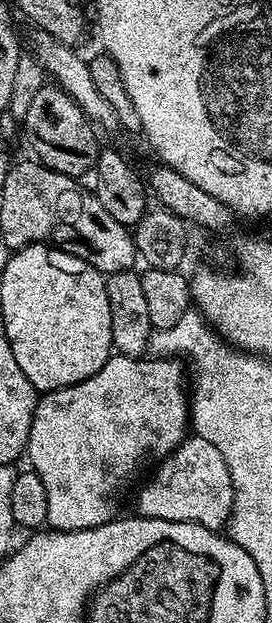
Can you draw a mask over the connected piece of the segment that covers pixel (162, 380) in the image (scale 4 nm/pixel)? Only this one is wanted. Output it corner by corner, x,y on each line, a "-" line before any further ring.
111,355
88,379
72,387
39,396
34,409
32,431
26,444
29,468
40,475
48,491
48,519
51,530
80,531
100,527
119,516
122,492
142,469
146,460
161,462
188,436
190,406
188,381
182,378
183,362
178,359
153,359

